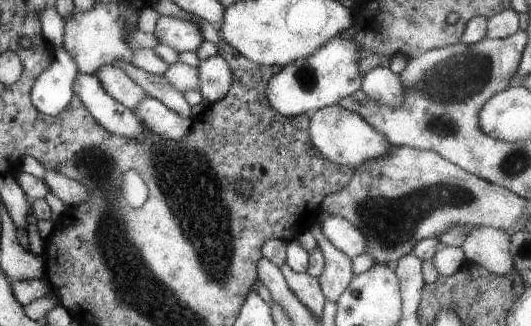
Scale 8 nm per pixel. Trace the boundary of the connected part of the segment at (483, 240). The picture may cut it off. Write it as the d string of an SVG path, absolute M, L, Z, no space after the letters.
M473 226L469 234L465 234L460 248L464 251L465 262L477 264L493 274L507 274L513 270L513 260L509 254L509 235L490 226Z

